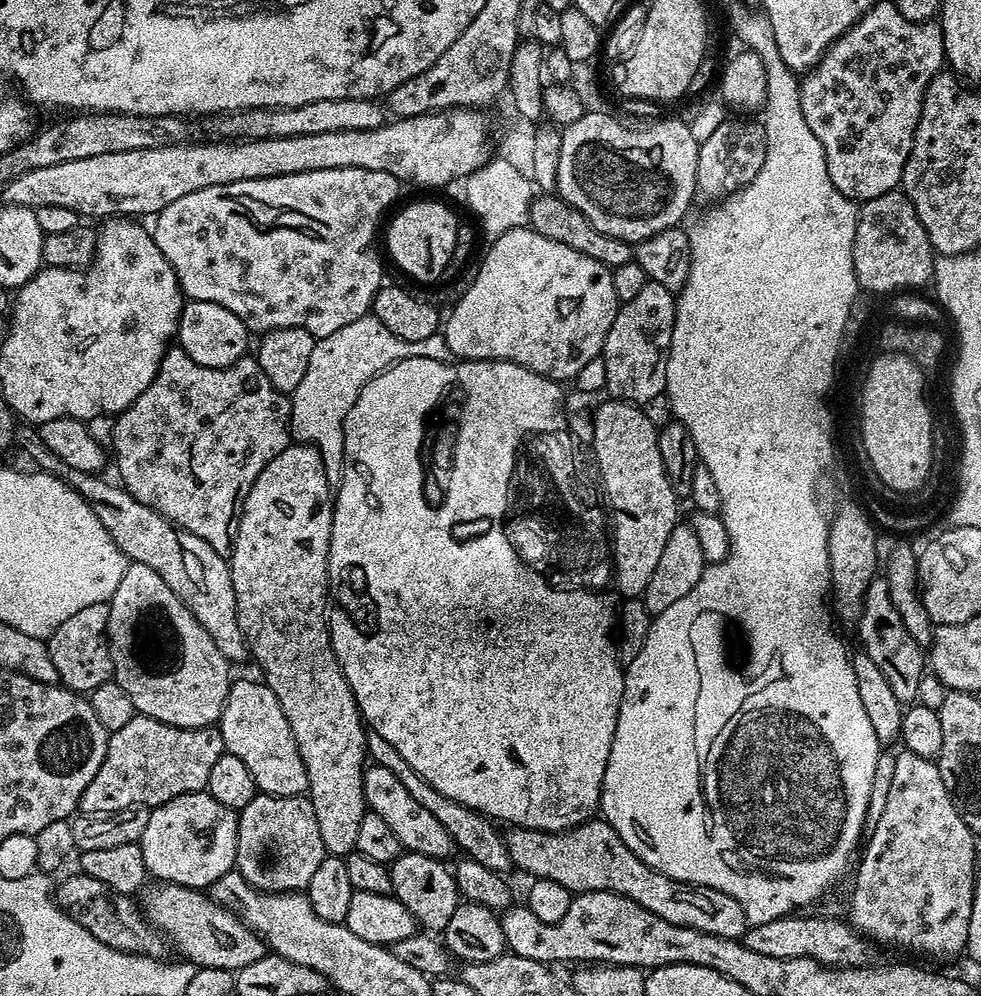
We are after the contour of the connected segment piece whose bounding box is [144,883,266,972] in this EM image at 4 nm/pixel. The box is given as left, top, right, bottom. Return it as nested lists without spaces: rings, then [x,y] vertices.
[[[169,883],[164,888],[164,895],[152,895],[147,906],[144,906],[145,917],[157,931],[170,937],[171,945],[173,942],[187,963],[203,968],[218,966],[237,972],[242,966],[248,966],[266,954],[263,937],[205,891]]]

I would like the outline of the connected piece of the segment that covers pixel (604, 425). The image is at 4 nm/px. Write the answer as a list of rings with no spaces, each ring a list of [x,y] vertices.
[[[608,398],[605,401],[596,412],[596,425],[592,428],[592,448],[596,451],[595,467],[602,473],[602,492],[606,497],[607,507],[609,509],[612,507],[616,511],[610,516],[611,523],[612,520],[616,523],[616,532],[614,528],[614,535],[610,540],[610,551],[614,557],[614,583],[621,597],[640,598],[646,590],[646,582],[650,582],[658,566],[658,558],[662,558],[666,538],[670,538],[670,534],[677,526],[678,497],[670,486],[662,454],[658,450],[660,433],[650,422],[650,418],[646,418],[643,407],[615,398]]]

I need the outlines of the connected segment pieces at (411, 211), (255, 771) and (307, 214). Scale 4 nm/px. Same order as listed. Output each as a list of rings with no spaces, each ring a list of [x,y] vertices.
[[[420,200],[417,204],[406,205],[393,218],[388,228],[388,252],[406,275],[416,280],[436,280],[447,270],[459,236],[456,216],[446,205],[436,200]]]
[[[233,679],[218,721],[224,747],[246,765],[257,789],[269,796],[302,796],[308,791],[308,775],[302,754],[294,742],[290,722],[282,714],[282,706],[268,685],[256,680]]]
[[[365,168],[310,170],[298,174],[206,186],[202,190],[182,194],[182,198],[170,202],[155,213],[156,228],[151,229],[151,234],[158,250],[162,250],[162,254],[176,271],[180,291],[188,300],[214,302],[218,306],[226,306],[226,310],[236,315],[252,334],[271,332],[274,328],[305,328],[312,336],[319,338],[329,336],[334,330],[340,330],[342,326],[348,326],[350,322],[371,313],[376,292],[385,283],[384,268],[380,265],[380,252],[376,249],[376,227],[380,224],[380,215],[395,202],[396,191],[400,187],[402,187],[401,181],[390,173]]]

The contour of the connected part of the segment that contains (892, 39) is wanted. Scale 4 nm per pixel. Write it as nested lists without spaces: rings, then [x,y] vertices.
[[[876,2],[800,80],[800,109],[822,142],[830,182],[842,195],[863,202],[900,184],[914,146],[924,95],[945,64],[939,23],[910,22],[898,14],[895,3]]]

